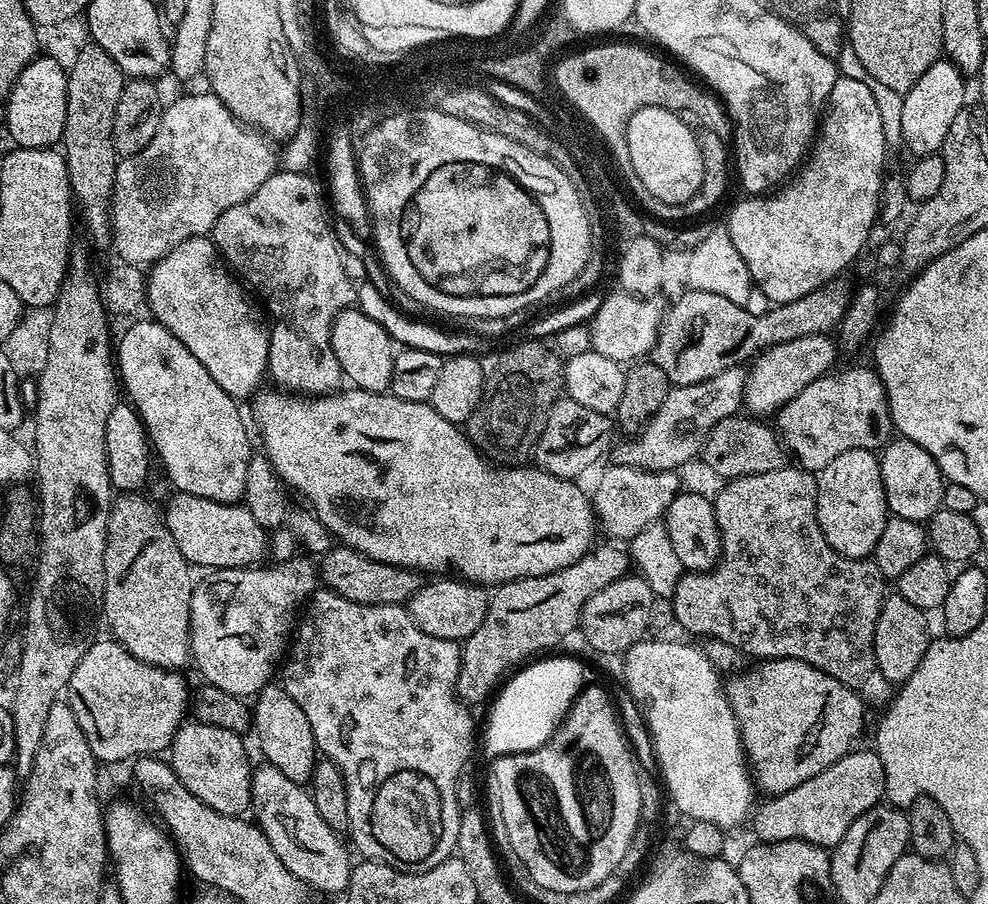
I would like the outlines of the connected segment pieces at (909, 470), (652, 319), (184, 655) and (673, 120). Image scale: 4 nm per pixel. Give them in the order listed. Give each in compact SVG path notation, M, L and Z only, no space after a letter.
M893 438L879 449L882 486L886 490L888 511L898 518L927 522L942 507L942 494L946 483L938 462L918 446L903 438Z
M623 290L609 291L604 297L602 306L590 321L591 351L602 354L622 366L627 366L641 358L647 357L656 345L656 335L665 309L660 308L656 298L641 298Z
M126 492L117 495L112 502L112 509L108 512L108 537L106 538L106 554L104 555L104 602L102 605L102 620L108 623L111 639L119 642L128 653L134 658L138 658L147 664L153 664L159 668L170 668L173 670L183 669L183 664L189 663L192 655L191 650L191 596L194 587L192 580L193 569L182 551L178 550L178 545L174 540L170 530L167 528L161 509L156 509L150 501L140 492Z
M650 106L638 110L628 123L630 162L638 174L638 182L642 182L645 192L663 206L695 200L704 181L700 141L684 118L681 113L671 112L669 108Z

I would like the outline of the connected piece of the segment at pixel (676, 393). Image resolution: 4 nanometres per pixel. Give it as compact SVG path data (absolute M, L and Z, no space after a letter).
M743 367L727 368L714 378L706 378L706 382L669 387L666 402L662 402L648 423L629 439L632 441L629 444L615 445L615 463L641 468L647 472L670 472L680 470L683 464L690 463L695 456L697 459L710 430L714 430L722 418L730 418L741 411L745 375Z

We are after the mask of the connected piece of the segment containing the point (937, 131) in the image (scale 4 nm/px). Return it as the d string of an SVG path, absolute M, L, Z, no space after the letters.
M941 58L914 82L909 92L903 93L900 104L900 136L904 144L913 152L913 157L935 156L946 142L946 134L950 134L950 125L954 122L954 114L966 107L964 100L964 84L966 77L958 71L947 58Z

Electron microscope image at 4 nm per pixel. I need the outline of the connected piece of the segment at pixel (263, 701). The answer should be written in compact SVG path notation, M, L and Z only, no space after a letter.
M272 682L261 689L254 702L254 732L260 735L260 752L267 763L273 764L290 782L307 785L318 759L318 749L314 730L310 730L310 721L302 714L298 702L286 694L279 683Z

